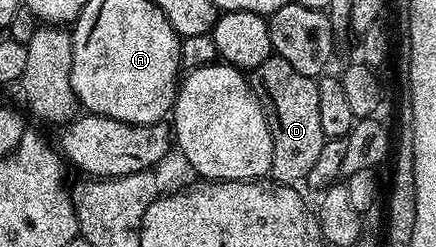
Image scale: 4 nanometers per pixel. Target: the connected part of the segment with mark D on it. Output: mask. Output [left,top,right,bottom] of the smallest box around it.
[248,55,327,186]

